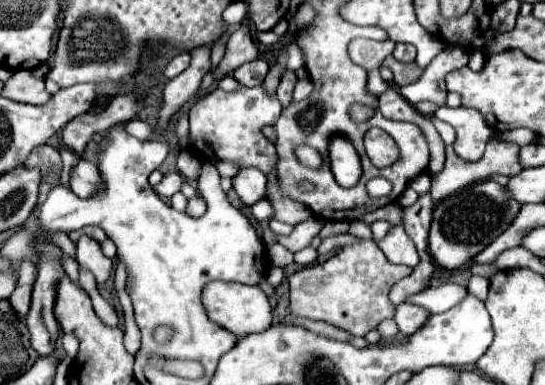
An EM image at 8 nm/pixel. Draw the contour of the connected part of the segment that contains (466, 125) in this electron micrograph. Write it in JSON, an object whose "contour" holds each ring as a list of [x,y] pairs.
{"contour":[[[439,107],[439,119],[447,121],[455,129],[454,150],[457,155],[469,161],[479,161],[483,157],[485,145],[493,131],[489,133],[489,125],[477,109],[467,107]]]}

